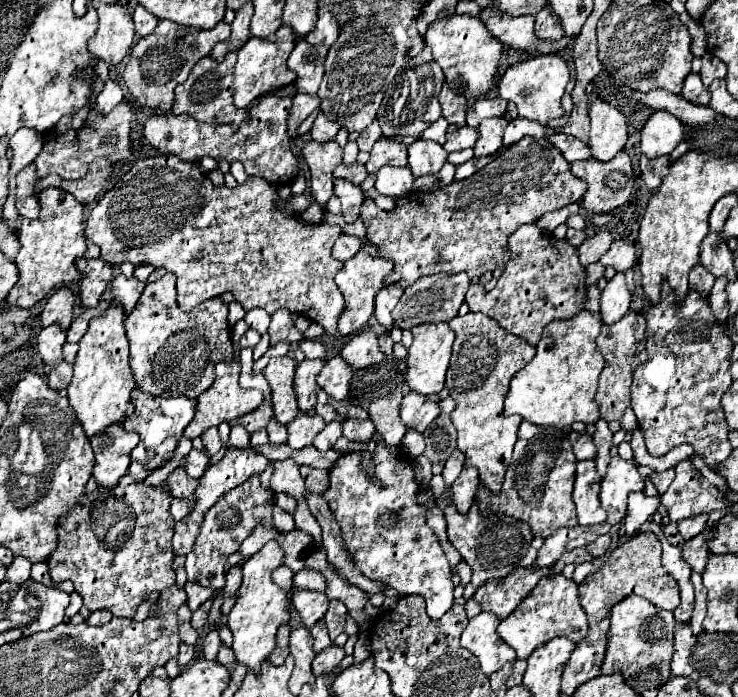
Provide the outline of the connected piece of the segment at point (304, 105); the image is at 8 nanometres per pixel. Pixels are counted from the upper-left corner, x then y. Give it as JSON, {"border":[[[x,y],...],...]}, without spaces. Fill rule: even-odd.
{"border":[[[297,93],[293,97],[293,107],[289,111],[289,119],[287,119],[287,135],[291,141],[297,141],[299,133],[299,125],[315,111],[319,109],[319,97],[311,97],[311,95],[305,95],[305,93]]]}

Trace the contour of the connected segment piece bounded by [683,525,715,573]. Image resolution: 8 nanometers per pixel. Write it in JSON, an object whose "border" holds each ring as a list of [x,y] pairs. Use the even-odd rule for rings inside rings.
{"border":[[[715,525],[707,527],[705,531],[701,531],[699,535],[695,535],[693,539],[689,539],[685,545],[683,545],[683,559],[691,565],[693,571],[697,573],[703,573],[705,571],[705,565],[707,565],[707,559],[711,557],[711,551],[709,551],[709,543],[715,535]]]}

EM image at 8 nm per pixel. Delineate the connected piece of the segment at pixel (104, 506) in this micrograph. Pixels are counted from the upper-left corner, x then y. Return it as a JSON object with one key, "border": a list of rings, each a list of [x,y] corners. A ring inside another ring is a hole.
{"border":[[[123,475],[121,481],[115,487],[109,487],[105,491],[95,489],[93,493],[87,493],[73,511],[67,511],[59,519],[57,535],[59,545],[57,551],[49,557],[49,573],[55,583],[61,579],[69,579],[75,585],[75,591],[83,597],[83,605],[89,611],[107,609],[115,617],[133,617],[137,607],[149,599],[151,593],[159,593],[175,583],[175,573],[171,569],[173,563],[173,549],[171,549],[171,537],[175,521],[169,513],[171,503],[169,491],[161,487],[145,487],[137,483],[131,475]]]}

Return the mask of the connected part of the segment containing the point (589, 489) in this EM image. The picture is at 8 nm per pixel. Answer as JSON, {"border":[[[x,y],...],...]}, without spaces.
{"border":[[[579,461],[575,475],[573,503],[579,525],[599,525],[605,521],[605,509],[599,503],[601,477],[595,471],[595,461]]]}

